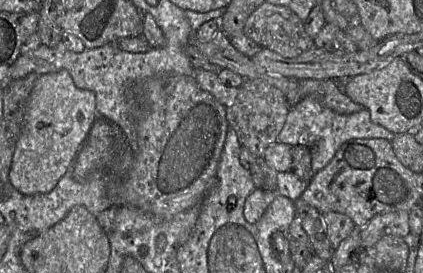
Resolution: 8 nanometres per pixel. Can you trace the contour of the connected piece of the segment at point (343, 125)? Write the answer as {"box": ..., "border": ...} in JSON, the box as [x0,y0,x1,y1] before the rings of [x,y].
{"box":[278,97,396,176],"border":[[[305,97],[291,106],[278,142],[295,147],[306,146],[310,149],[312,176],[315,176],[334,157],[338,148],[353,139],[385,139],[392,142],[396,134],[371,121],[369,110],[363,108],[352,114],[339,114],[326,108],[317,97]]]}

